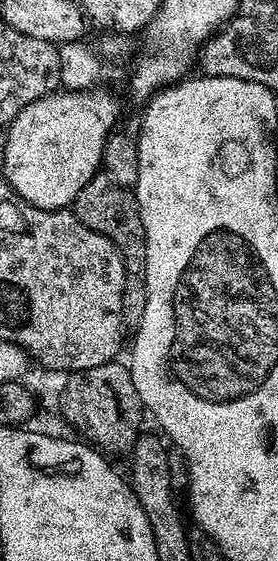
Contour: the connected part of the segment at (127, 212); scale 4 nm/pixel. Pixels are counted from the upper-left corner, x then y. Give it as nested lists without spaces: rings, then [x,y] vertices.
[[[107,176],[94,178],[82,189],[80,196],[72,204],[75,216],[105,238],[110,238],[118,247],[126,269],[124,300],[122,301],[122,320],[127,327],[137,328],[144,316],[146,303],[146,237],[144,224],[140,220],[138,199],[125,186],[118,186]]]

